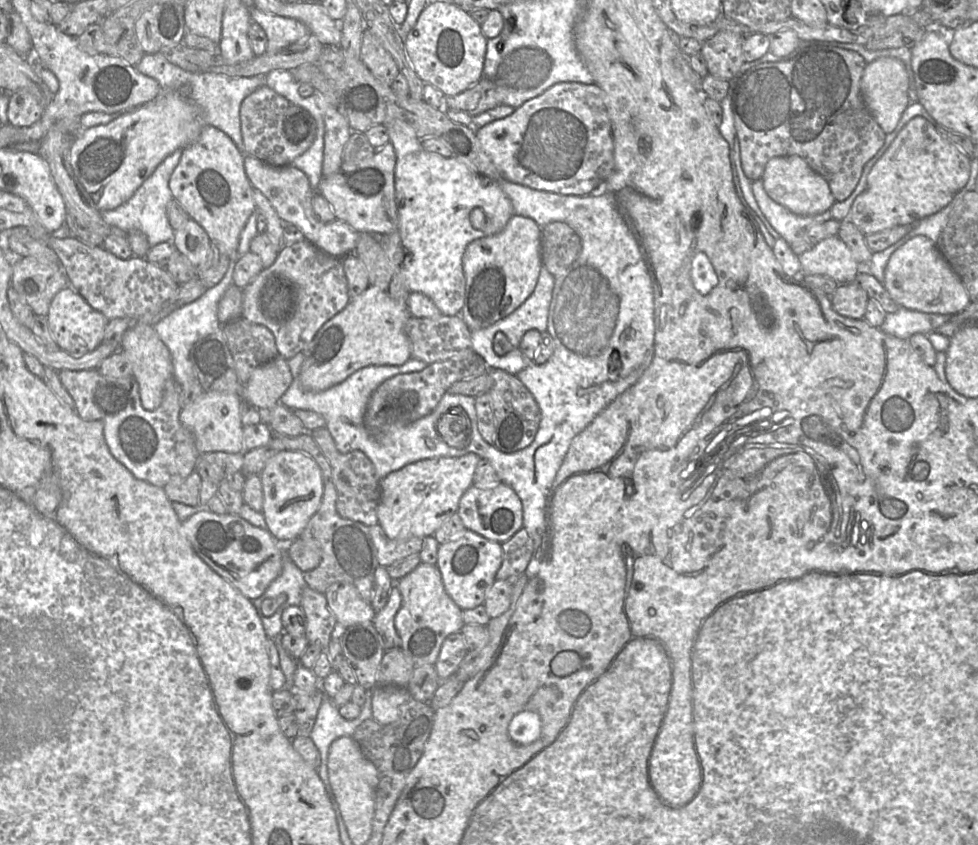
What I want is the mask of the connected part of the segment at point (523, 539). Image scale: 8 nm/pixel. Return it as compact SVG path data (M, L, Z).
M522 528L508 541L501 543L502 563L496 573L496 580L513 584L526 571L534 556L533 541Z

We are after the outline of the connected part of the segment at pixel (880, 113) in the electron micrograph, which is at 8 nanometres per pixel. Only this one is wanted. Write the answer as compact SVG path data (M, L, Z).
M881 57L867 64L860 81L860 89L869 112L886 134L896 129L905 109L911 102L916 102L909 69L901 60L892 57Z

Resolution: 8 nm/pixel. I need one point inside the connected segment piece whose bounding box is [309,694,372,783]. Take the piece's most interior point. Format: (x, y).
(329, 725)

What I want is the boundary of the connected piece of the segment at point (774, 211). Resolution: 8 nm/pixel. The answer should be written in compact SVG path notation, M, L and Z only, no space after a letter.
M761 180L752 182L752 189L761 213L788 244L792 243L803 230L832 219L829 210L814 216L801 216L792 213L768 196Z

